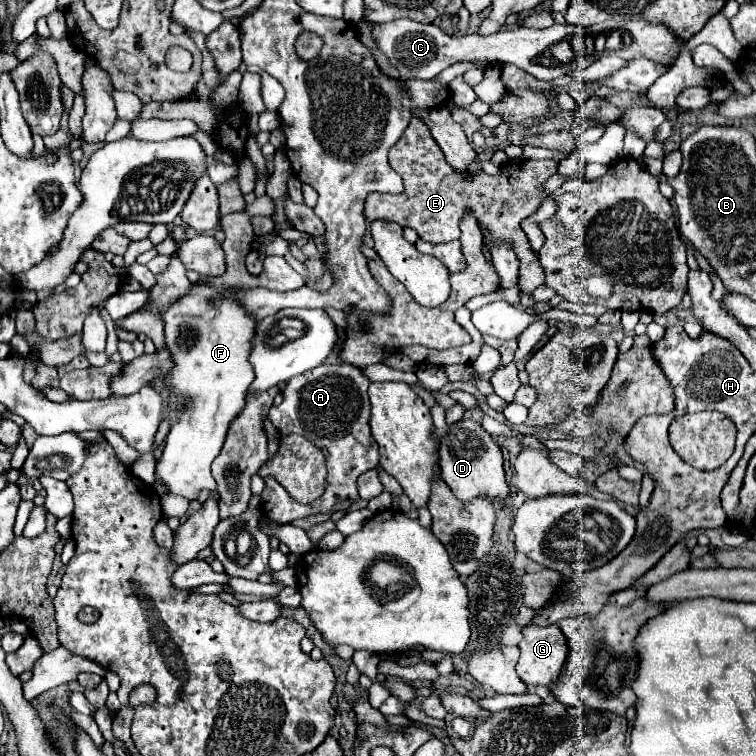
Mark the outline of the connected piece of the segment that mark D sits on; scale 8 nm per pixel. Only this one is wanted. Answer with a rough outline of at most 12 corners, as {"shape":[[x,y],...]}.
{"shape":[[458,420],[438,446],[440,478],[462,502],[510,494],[500,446]]}

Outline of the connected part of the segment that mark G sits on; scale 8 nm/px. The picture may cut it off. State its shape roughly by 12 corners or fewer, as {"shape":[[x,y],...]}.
{"shape":[[558,626],[522,630],[516,664],[528,690],[552,688],[568,646]]}

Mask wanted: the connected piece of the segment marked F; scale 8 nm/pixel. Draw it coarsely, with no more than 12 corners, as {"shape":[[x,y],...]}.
{"shape":[[194,284],[166,310],[186,400],[156,462],[168,494],[214,490],[242,412],[256,320]]}

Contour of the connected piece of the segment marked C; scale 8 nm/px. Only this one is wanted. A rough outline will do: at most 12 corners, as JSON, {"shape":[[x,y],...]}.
{"shape":[[400,18],[374,24],[376,46],[402,78],[430,80],[456,62],[498,60],[538,80],[586,68],[550,46],[572,26],[448,36]]}

